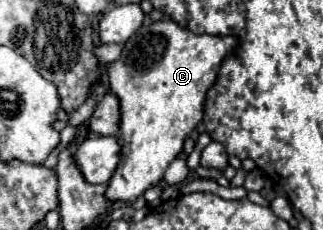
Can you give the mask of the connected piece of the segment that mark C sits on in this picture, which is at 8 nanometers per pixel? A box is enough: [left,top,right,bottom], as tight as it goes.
[105,20,239,202]

